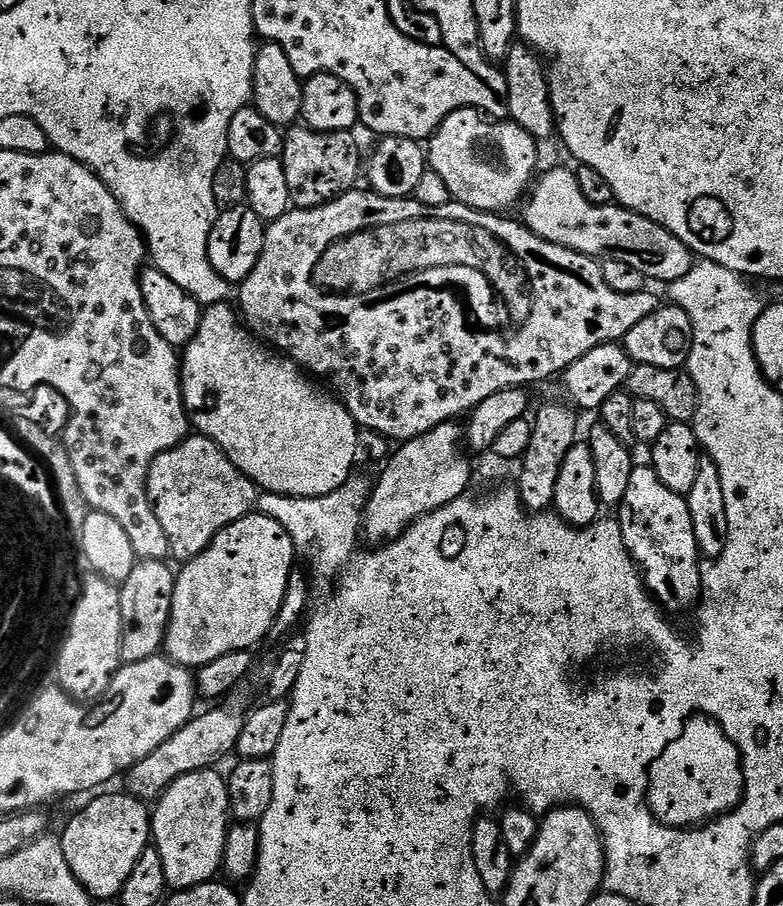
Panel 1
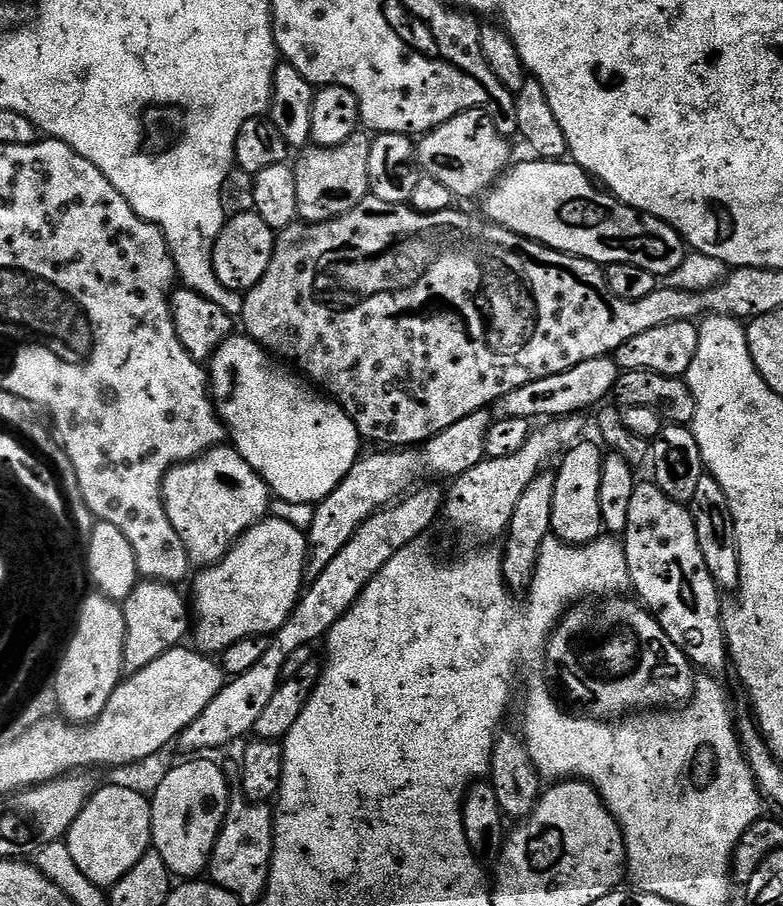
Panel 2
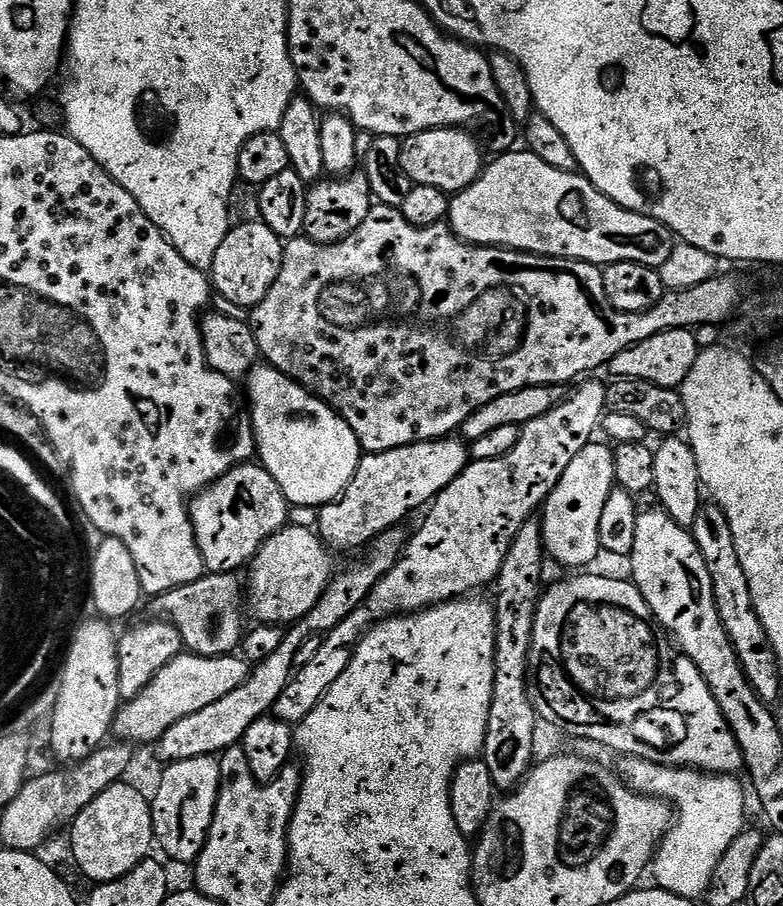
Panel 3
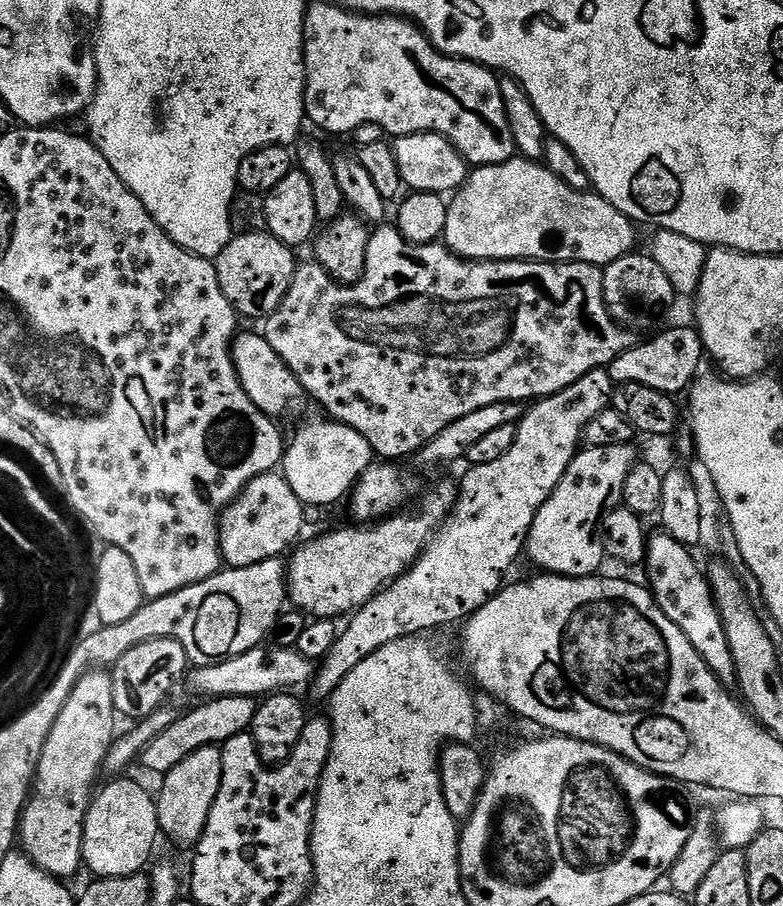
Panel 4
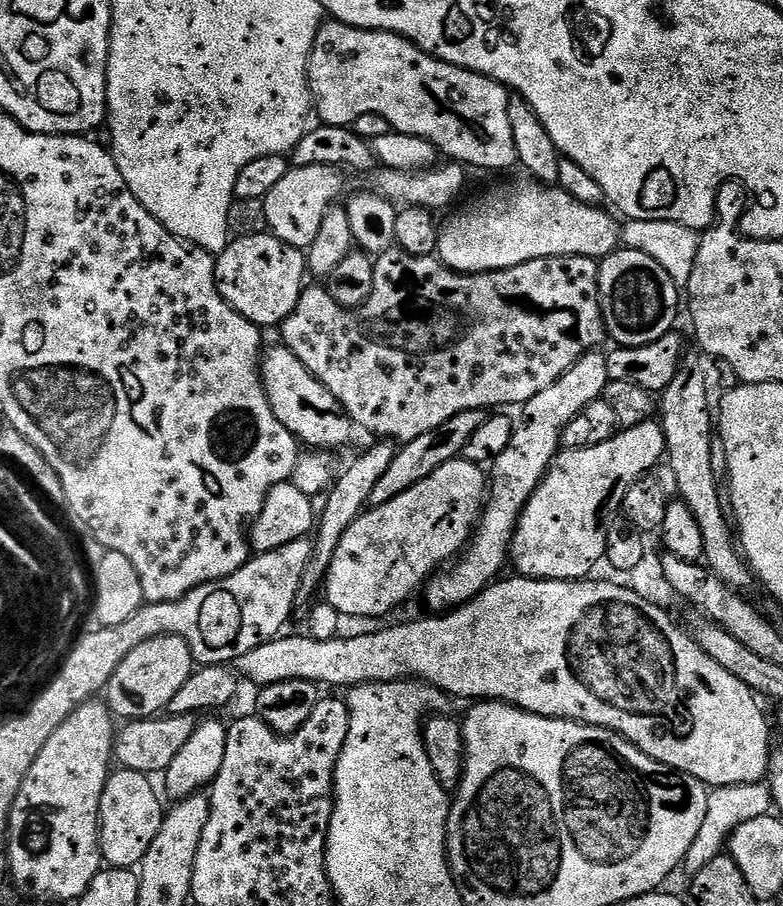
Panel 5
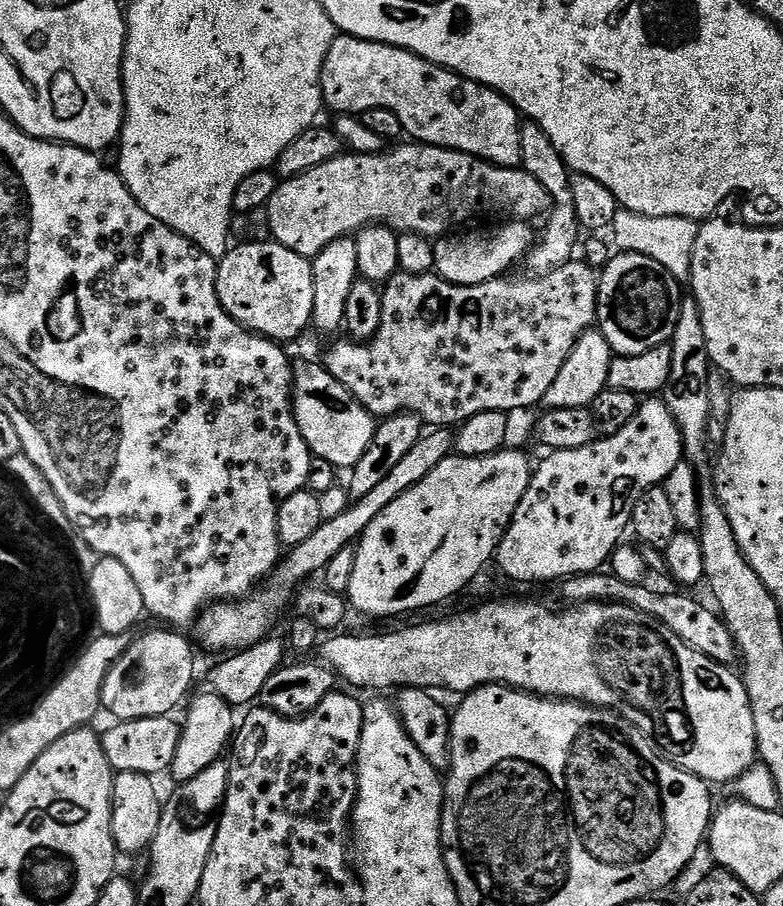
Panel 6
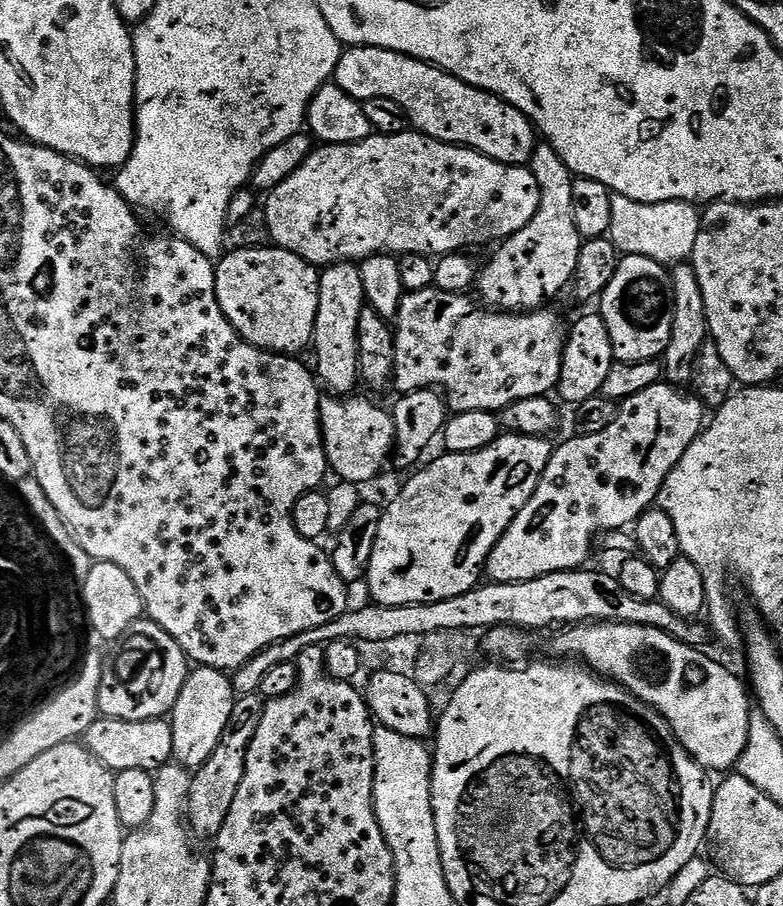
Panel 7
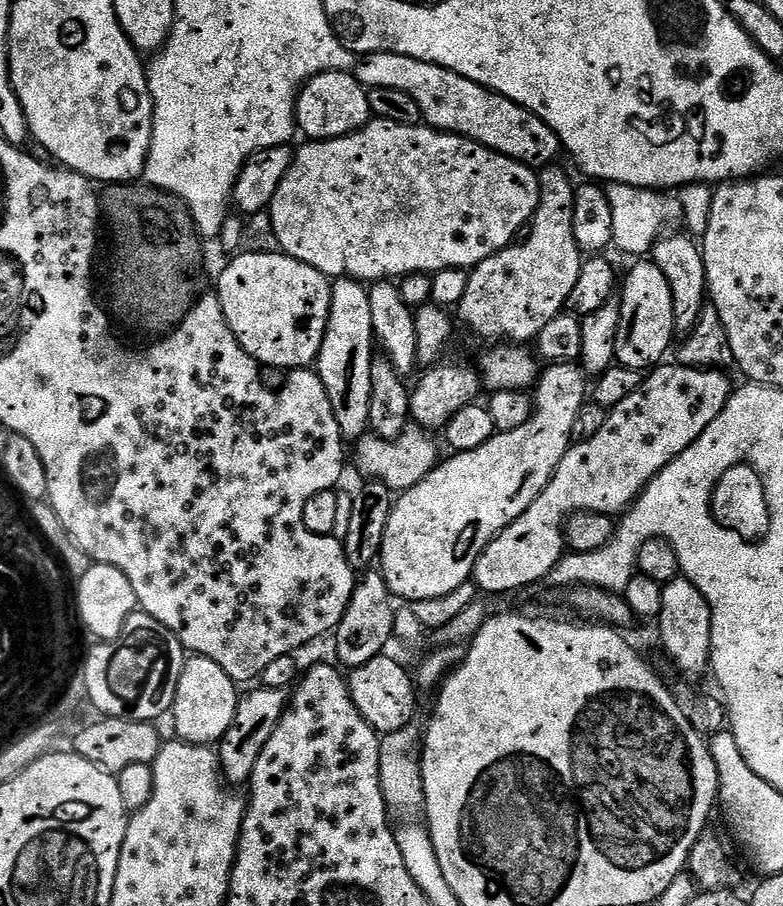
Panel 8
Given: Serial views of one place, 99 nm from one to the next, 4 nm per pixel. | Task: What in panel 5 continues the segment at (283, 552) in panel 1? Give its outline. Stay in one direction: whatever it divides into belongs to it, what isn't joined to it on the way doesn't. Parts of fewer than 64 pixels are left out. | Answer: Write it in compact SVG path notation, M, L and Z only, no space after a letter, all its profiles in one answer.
M457 458L438 466L430 478L422 478L418 486L410 486L398 498L361 512L342 534L325 575L322 593L328 599L327 607L347 618L384 616L406 603L469 547L489 491L485 469Z

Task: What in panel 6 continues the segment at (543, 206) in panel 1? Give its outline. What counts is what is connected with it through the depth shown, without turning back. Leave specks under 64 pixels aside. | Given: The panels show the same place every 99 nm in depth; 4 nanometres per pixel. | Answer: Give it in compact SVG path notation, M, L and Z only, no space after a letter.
M508 222L500 232L497 240L488 236L456 236L445 234L435 241L436 266L435 275L448 280L451 284L485 284L505 275L507 268L512 268L516 263L527 257L529 248L534 243L534 232L524 222Z

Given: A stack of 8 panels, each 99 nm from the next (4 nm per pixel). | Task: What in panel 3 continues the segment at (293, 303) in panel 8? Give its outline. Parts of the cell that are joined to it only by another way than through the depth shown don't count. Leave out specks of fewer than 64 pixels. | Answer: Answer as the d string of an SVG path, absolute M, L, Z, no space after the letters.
M262 222L229 227L222 246L218 246L218 254L214 254L214 262L210 269L210 284L216 288L219 299L234 302L234 306L242 306L246 309L253 309L266 298L270 286L278 278L282 270L282 258L284 257L285 241L280 239L270 226Z

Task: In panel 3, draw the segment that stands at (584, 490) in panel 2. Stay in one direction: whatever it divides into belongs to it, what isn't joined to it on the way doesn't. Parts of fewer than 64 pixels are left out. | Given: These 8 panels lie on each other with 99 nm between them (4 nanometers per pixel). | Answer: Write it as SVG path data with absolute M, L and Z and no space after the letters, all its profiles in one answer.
M607 443L604 444L587 444L576 455L574 462L566 466L566 474L562 474L558 486L554 486L542 505L545 553L565 569L572 568L568 570L587 569L584 567L594 563L596 555L601 555L602 552L598 522L602 522L606 498L610 498L613 488L617 487L612 448Z

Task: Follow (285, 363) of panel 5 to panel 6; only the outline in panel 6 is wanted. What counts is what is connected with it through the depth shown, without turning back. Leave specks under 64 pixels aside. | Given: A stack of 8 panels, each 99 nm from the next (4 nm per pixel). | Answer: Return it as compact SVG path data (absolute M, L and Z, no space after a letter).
M323 363L299 364L294 368L294 379L290 389L292 393L292 417L298 422L298 430L306 442L306 446L312 451L313 457L317 461L325 460L328 464L333 464L336 468L351 470L364 454L371 440L375 436L377 421L363 408L357 400L352 397L350 390L330 374Z

